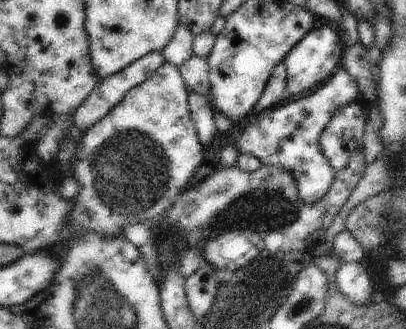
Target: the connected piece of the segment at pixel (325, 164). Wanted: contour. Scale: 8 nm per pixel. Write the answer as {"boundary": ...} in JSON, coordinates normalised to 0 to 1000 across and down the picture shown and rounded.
{"boundary":[[[847,204],[830,207],[766,286],[744,301],[704,301],[695,319],[640,343],[626,374],[601,392],[581,438],[591,468],[618,465],[635,477],[645,498],[685,498],[717,520],[732,550],[741,608],[764,623],[788,611],[823,550],[818,505],[791,462],[783,435],[793,395],[837,328],[887,298],[877,240]]]}

